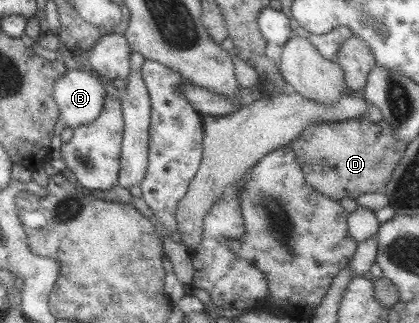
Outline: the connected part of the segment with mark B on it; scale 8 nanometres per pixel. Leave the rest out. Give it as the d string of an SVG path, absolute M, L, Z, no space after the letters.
M67 70L53 85L53 99L66 126L75 129L91 123L102 110L106 96L101 82L82 70Z

